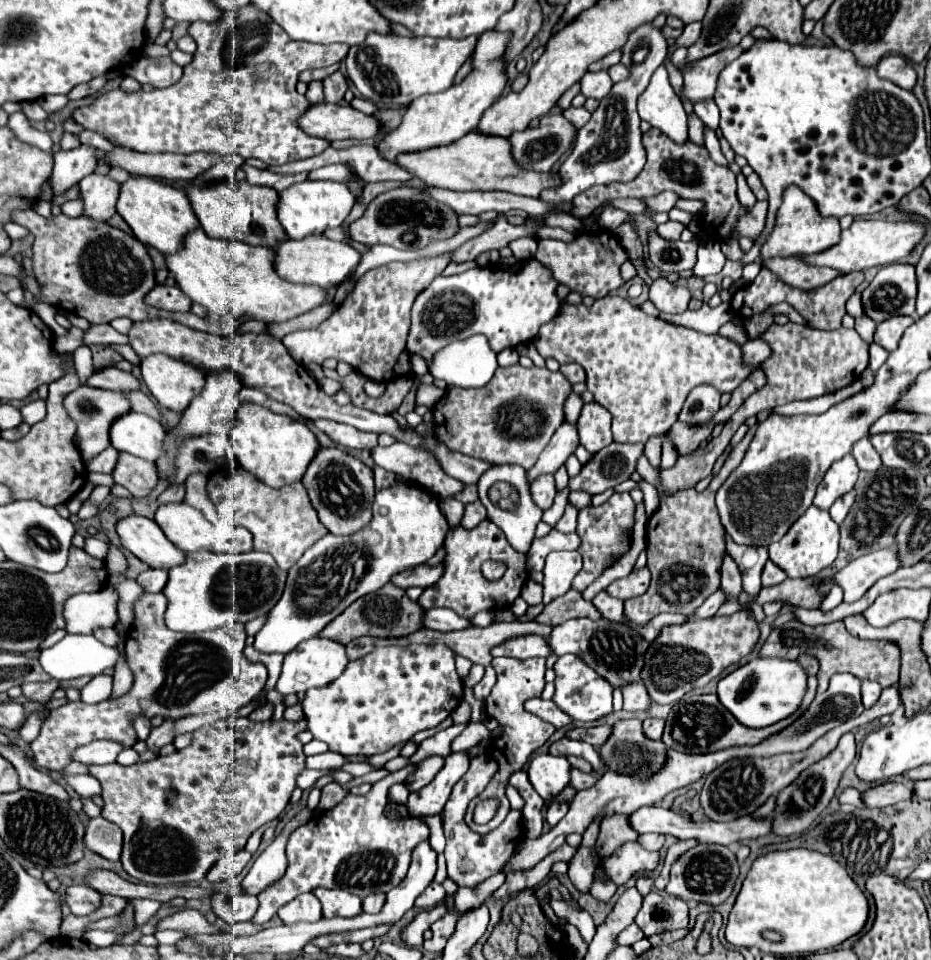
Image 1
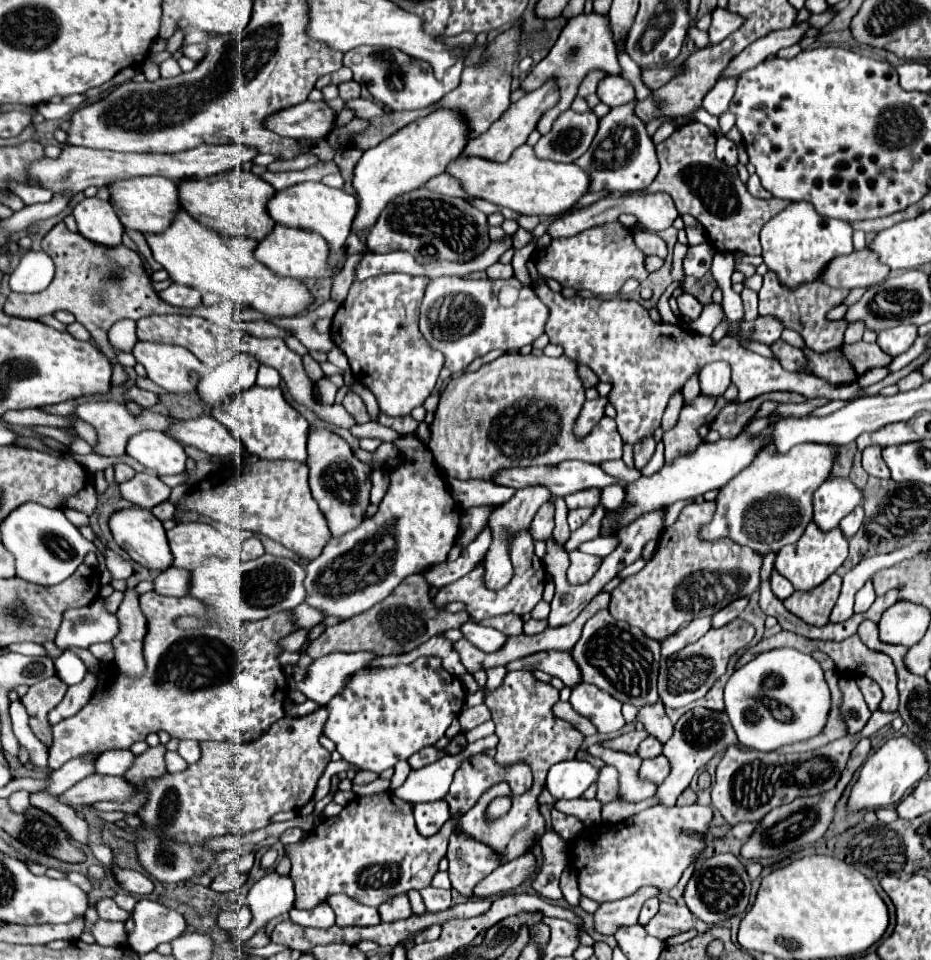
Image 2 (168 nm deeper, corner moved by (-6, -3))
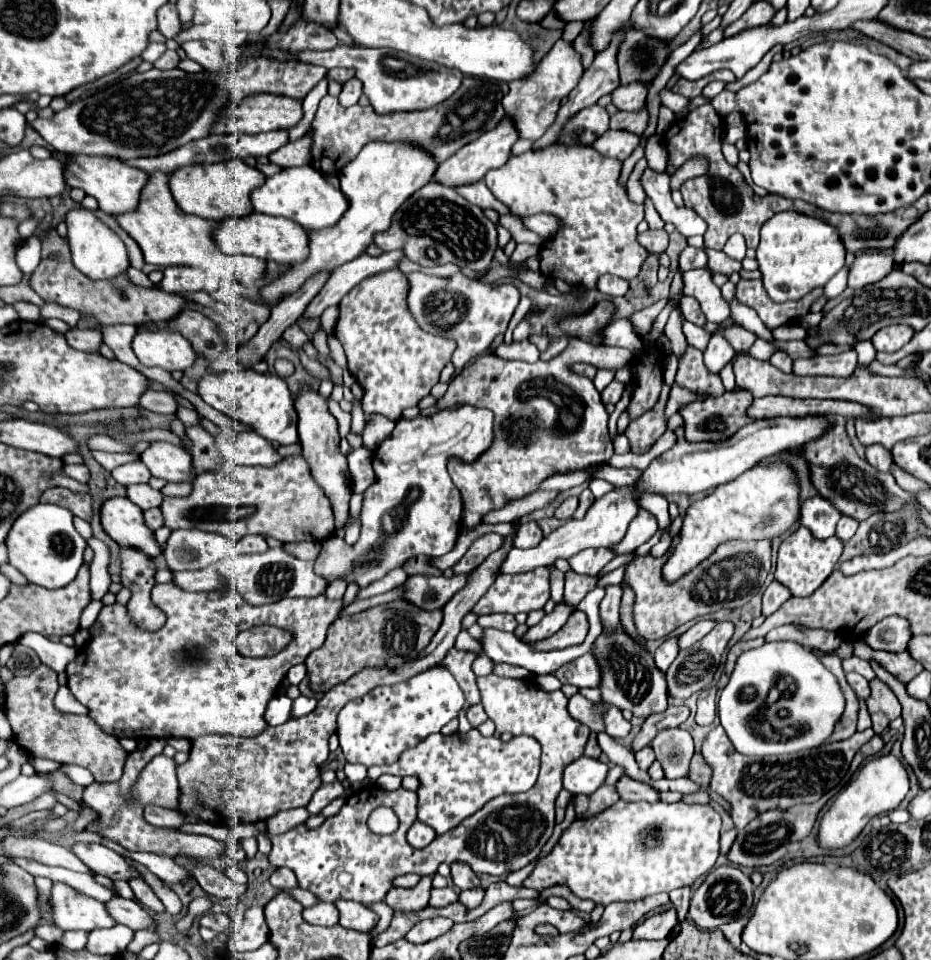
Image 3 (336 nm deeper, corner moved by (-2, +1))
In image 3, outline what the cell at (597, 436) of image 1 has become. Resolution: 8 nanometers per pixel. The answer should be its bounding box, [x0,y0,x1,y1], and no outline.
[437,339,631,527]

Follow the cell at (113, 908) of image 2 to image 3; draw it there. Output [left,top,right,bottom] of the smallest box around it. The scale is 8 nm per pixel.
[107,897,151,929]

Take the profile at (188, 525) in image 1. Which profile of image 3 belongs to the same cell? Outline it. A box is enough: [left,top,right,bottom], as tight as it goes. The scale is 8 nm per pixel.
[163,529,233,571]

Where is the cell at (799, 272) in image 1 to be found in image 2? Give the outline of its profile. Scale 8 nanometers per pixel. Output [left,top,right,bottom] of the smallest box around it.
[821,249,889,289]

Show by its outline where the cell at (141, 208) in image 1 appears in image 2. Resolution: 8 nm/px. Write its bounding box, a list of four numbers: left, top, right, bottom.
[109,177,179,233]

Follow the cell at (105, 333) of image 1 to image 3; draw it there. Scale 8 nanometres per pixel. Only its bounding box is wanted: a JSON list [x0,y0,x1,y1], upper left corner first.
[133,331,197,373]

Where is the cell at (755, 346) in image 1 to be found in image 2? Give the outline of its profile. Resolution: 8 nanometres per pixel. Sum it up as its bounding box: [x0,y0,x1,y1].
[771,339,807,373]

